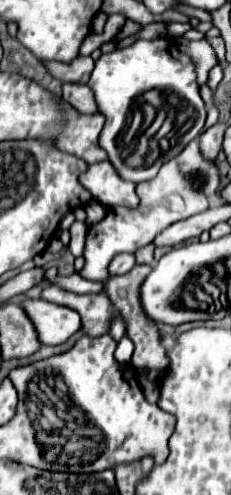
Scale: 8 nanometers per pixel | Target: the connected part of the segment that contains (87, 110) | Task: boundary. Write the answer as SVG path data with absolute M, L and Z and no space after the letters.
M62 84L62 98L72 104L80 114L94 114L94 94L86 84Z

